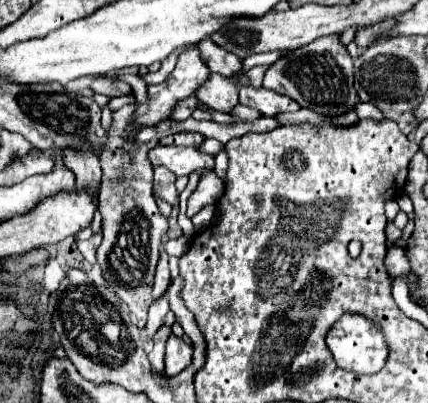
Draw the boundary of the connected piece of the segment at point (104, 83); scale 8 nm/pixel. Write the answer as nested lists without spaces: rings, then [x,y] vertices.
[[[112,75],[96,77],[94,83],[92,83],[92,91],[94,91],[94,93],[102,93],[102,95],[106,95],[106,97],[110,97],[110,99],[132,93],[130,85],[126,85],[126,83],[122,83],[122,81],[114,81]]]

